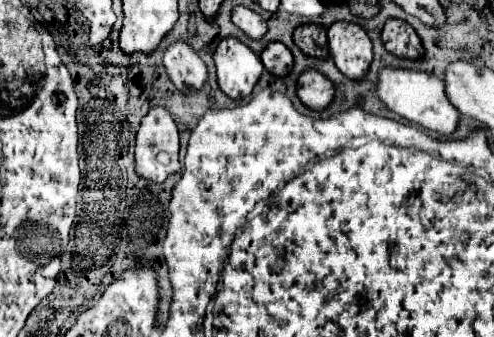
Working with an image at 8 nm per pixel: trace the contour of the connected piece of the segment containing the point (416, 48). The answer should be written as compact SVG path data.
M387 21L383 27L383 45L389 53L401 59L421 59L423 57L423 45L413 27L409 27L405 21Z

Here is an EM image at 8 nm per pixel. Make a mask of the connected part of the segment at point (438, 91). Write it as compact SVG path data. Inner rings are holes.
M391 67L381 69L379 83L377 83L377 95L391 111L395 111L397 115L401 115L407 121L423 125L429 131L435 131L441 135L451 135L451 133L455 133L455 129L459 125L459 113L447 99L445 83L433 75L427 75L421 71L391 69Z

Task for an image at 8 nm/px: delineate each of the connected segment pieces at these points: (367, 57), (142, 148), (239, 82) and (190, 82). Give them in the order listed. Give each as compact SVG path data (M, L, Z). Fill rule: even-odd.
M337 21L327 29L327 39L337 69L353 81L365 79L373 61L369 35L355 23Z
M153 107L143 119L137 131L137 145L135 145L135 173L141 179L163 183L169 175L179 171L179 131L165 107Z
M235 37L221 41L213 59L219 87L231 99L247 97L263 73L261 59Z
M177 41L165 51L163 65L179 91L201 89L207 81L207 65L185 41Z

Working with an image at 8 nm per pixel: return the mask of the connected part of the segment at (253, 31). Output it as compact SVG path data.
M237 5L233 9L233 23L249 37L249 39L261 39L267 33L267 23L251 9Z

